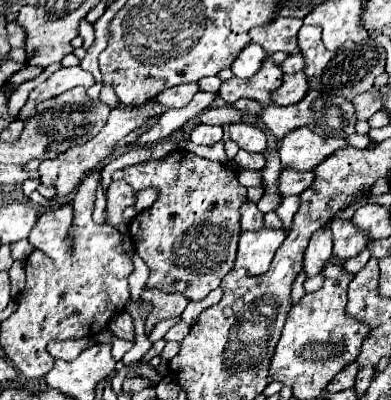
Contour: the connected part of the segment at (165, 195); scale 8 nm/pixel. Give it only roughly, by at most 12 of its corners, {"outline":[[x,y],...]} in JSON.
{"outline":[[176,150],[124,170],[148,288],[202,300],[236,258],[246,188]]}

